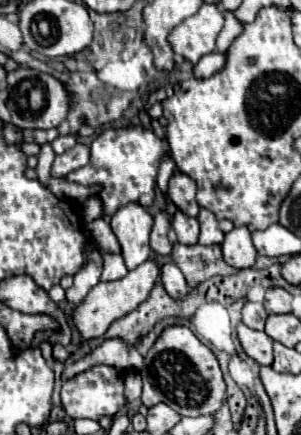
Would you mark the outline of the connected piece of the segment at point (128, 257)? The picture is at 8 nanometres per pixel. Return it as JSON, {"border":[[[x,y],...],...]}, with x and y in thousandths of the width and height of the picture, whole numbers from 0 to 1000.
{"border":[[[465,469],[405,474],[365,506],[365,520],[405,566],[405,593],[425,621],[485,602],[498,589],[492,543],[505,529],[505,497]]]}

